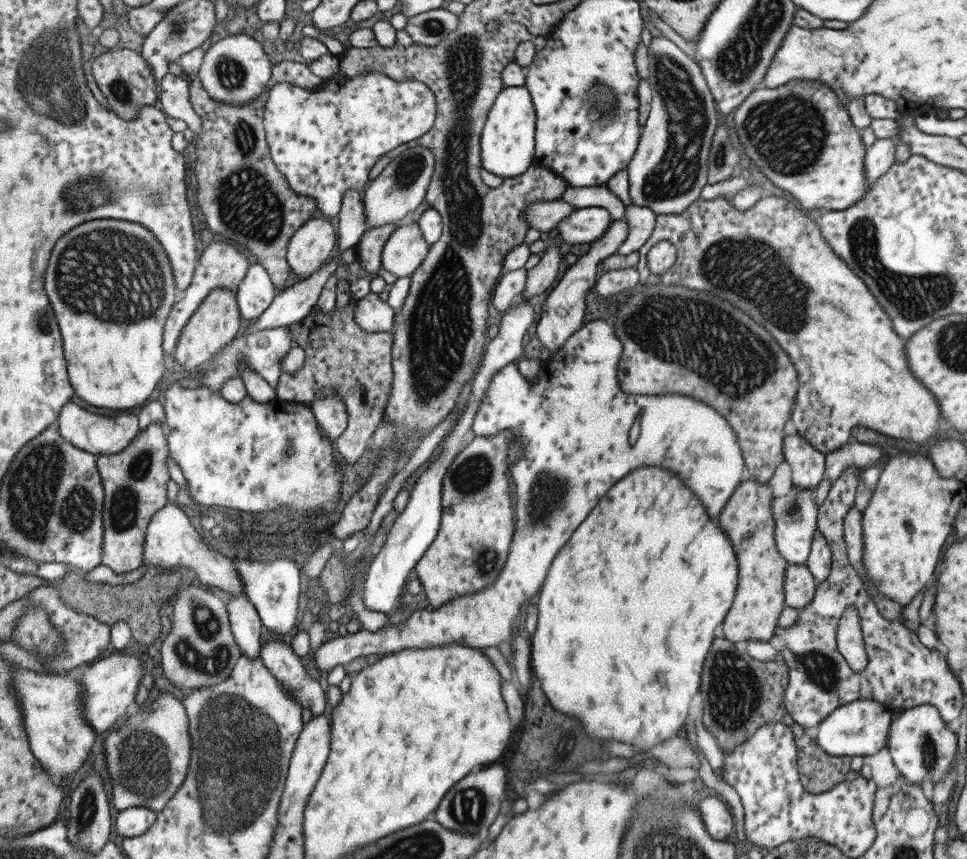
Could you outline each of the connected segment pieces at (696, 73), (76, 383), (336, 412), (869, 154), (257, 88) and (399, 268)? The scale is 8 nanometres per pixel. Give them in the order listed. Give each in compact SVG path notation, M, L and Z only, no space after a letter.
M654 37L648 47L650 61L649 83L652 102L636 153L628 163L630 196L635 206L652 210L656 216L682 215L696 200L701 199L704 186L708 185L709 152L715 130L718 128L718 111L714 95L704 79L700 65L684 53L667 37Z
M127 220L84 222L69 230L54 246L44 286L60 326L70 384L76 396L98 408L129 409L144 404L168 372L164 365L162 336L166 319L180 295L168 253L157 237L144 225Z
M338 392L311 401L311 412L330 440L336 440L348 424L348 410Z
M877 139L866 149L864 156L864 170L869 187L883 176L892 164L896 163L896 143L892 139Z
M239 33L228 35L212 46L206 46L198 76L212 100L220 104L242 105L250 104L266 90L272 68L273 64L270 63L262 44L245 33Z
M404 221L398 224L383 247L382 268L397 278L410 278L428 255L429 248L421 234L419 224Z

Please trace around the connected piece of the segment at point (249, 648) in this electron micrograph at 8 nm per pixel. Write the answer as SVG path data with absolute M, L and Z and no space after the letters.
M230 596L229 602L226 605L227 613L229 614L229 623L231 631L236 640L236 644L241 648L241 655L247 657L250 661L256 661L261 658L262 648L262 622L256 610L256 607L250 602L247 596Z

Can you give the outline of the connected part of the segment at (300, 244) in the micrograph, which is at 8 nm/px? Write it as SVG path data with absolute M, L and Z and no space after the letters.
M312 218L291 237L287 247L287 261L300 280L308 279L324 265L336 248L334 227L328 220Z

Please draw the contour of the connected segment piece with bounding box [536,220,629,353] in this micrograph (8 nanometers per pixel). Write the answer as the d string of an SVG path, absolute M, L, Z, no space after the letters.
M625 220L613 221L604 236L592 243L590 250L584 256L579 257L572 266L569 266L560 281L558 281L558 285L550 292L544 302L540 322L536 326L536 334L543 346L548 350L555 353L566 343L570 336L580 330L586 316L586 294L595 285L599 277L598 264L610 255L616 254L616 250L626 241L628 234L628 223Z

